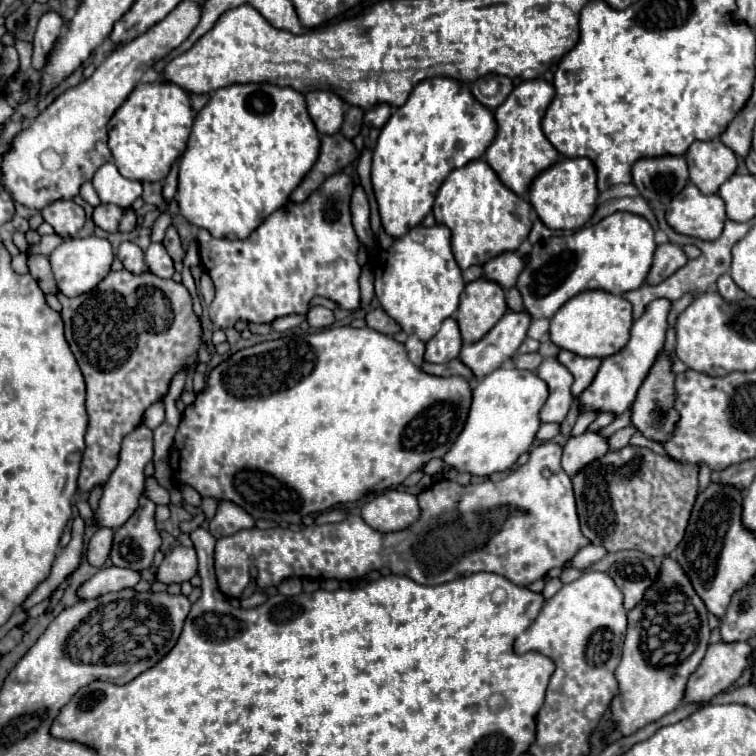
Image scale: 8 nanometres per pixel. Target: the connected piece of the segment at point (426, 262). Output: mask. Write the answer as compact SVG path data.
M418 225L380 253L376 277L376 297L382 309L400 323L406 333L418 335L422 341L432 339L442 321L458 309L458 297L464 291L462 271L452 255L450 229L446 225Z

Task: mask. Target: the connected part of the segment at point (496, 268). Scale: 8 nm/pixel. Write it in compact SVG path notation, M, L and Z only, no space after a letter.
M520 251L502 253L500 257L494 257L484 265L484 277L496 281L504 289L510 289L516 285L516 277L520 275L520 269L524 269L524 253Z

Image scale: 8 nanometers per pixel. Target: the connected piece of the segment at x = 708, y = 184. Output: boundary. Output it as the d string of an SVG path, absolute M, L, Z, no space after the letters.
M720 139L694 141L684 153L690 181L704 193L712 195L736 171L736 155Z

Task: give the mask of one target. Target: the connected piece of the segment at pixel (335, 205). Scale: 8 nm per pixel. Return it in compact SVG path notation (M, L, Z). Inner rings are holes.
M336 173L328 177L308 201L296 205L288 201L276 213L268 215L264 223L246 239L230 241L216 239L206 229L198 231L198 251L204 269L214 281L214 301L210 303L210 321L220 329L234 327L236 321L246 323L272 323L278 317L286 315L306 315L308 303L320 295L332 299L340 309L358 309L360 307L360 265L358 265L358 237L350 221L350 197L354 191L354 181L346 173Z

